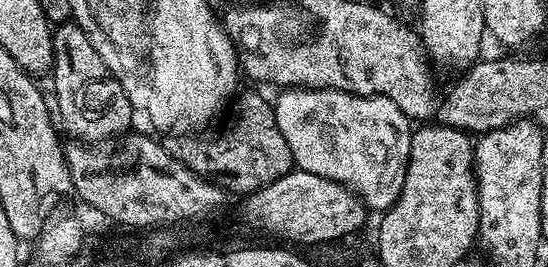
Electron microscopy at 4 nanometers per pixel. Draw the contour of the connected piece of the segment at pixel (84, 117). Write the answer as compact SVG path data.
M73 22L57 25L53 29L52 50L54 51L54 96L58 99L56 112L62 115L61 127L71 132L71 137L86 142L106 142L109 136L121 137L129 133L130 119L136 116L136 110L130 105L128 94L120 82L108 70L104 58L96 54L96 46L84 34L82 27Z

